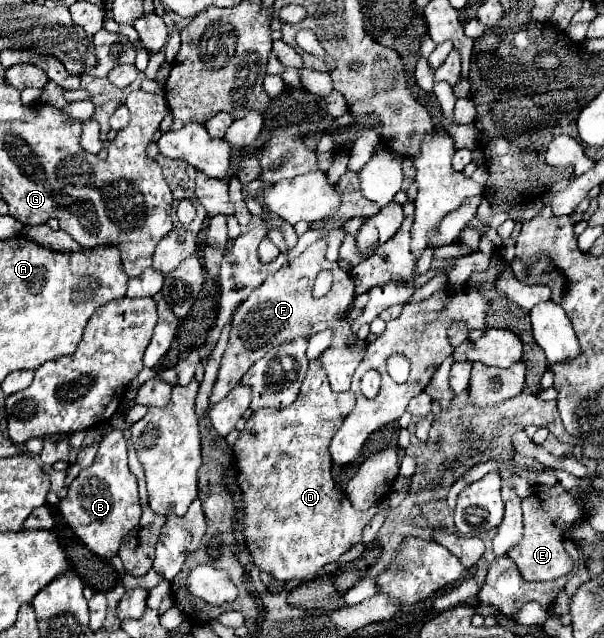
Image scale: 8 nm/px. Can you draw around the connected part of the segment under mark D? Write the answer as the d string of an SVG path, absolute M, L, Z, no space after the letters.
M318 359L310 361L306 379L302 381L298 401L288 407L280 409L258 409L246 421L244 431L240 431L238 441L234 443L234 459L238 467L238 487L244 501L244 537L246 547L250 551L252 563L270 573L276 581L290 581L290 579L304 579L316 573L326 563L338 561L342 553L346 553L352 545L362 543L362 529L366 523L385 508L388 508L387 498L383 498L368 509L356 511L350 505L350 499L334 487L330 467L332 459L328 453L330 439L340 429L342 421L354 409L356 397L352 391L334 393L330 383L326 381L326 373L322 371Z

